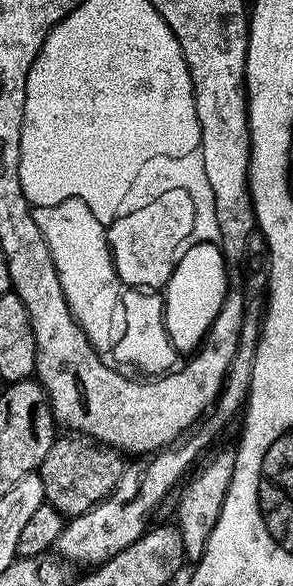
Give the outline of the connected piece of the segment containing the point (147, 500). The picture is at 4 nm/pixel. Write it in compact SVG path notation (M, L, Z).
M258 283L252 284L250 295L246 299L244 321L240 325L240 337L236 341L236 353L232 357L232 365L228 365L226 382L222 385L222 392L218 395L217 403L201 416L200 421L195 423L185 435L170 446L153 452L149 457L142 457L131 462L107 499L102 499L92 509L65 520L58 537L56 551L59 551L68 562L99 565L132 545L147 530L150 514L157 509L161 499L169 493L170 487L174 486L176 481L183 480L183 477L191 470L190 465L202 450L205 452L211 446L209 443L221 431L222 426L237 411L239 414L245 408L252 385L252 365L258 348L258 333L262 329L263 284L262 287Z

